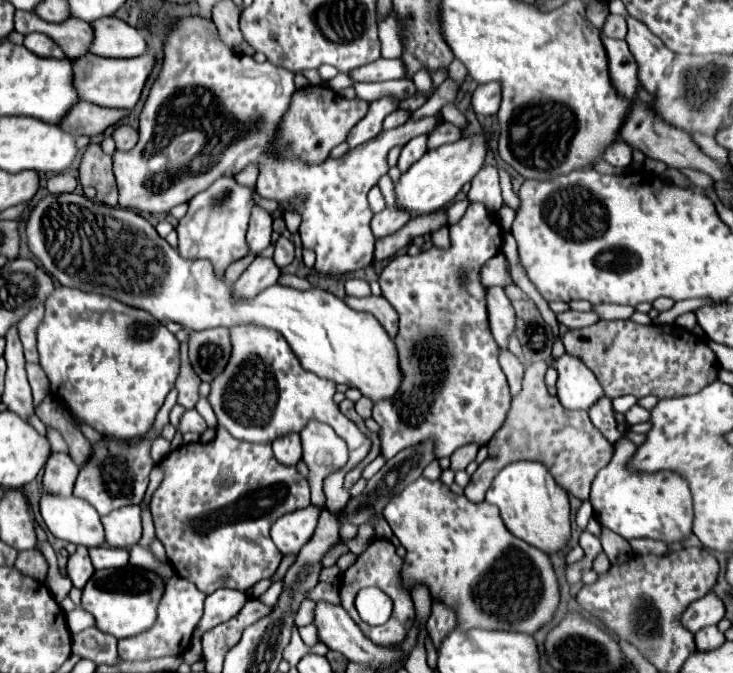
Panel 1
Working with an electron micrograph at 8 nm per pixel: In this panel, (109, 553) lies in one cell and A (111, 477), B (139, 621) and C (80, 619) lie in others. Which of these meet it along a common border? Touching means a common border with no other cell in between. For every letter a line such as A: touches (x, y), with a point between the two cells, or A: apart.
A: apart
B: touches (111, 567)
C: apart

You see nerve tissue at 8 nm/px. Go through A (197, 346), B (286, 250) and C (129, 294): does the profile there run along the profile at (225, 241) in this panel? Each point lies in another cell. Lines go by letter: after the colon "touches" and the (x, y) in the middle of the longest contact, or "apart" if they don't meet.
A: apart
B: apart
C: touches (200, 259)

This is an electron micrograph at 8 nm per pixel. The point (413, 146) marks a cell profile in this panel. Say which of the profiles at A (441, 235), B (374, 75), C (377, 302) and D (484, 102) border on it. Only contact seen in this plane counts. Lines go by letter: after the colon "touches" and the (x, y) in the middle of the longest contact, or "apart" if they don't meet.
A: apart
B: apart
C: apart
D: apart

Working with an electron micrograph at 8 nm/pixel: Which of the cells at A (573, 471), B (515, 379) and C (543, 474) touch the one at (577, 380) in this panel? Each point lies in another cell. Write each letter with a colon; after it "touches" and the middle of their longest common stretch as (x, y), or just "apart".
A: touches (568, 409)
B: apart
C: apart

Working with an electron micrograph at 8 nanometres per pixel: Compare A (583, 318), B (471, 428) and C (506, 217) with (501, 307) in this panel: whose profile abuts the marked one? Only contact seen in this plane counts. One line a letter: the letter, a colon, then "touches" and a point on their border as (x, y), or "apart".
A: apart
B: touches (488, 319)
C: apart

